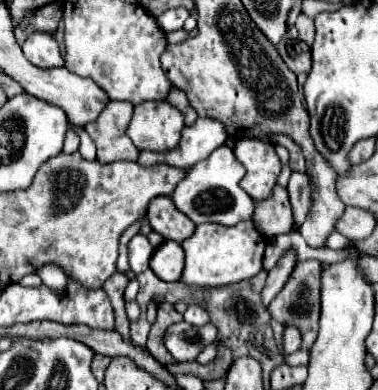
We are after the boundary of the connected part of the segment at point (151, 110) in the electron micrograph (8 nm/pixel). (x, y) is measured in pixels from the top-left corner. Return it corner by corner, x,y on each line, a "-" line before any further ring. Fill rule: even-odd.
141,102
129,124
129,138
139,150
167,152
179,144
183,114
169,102

